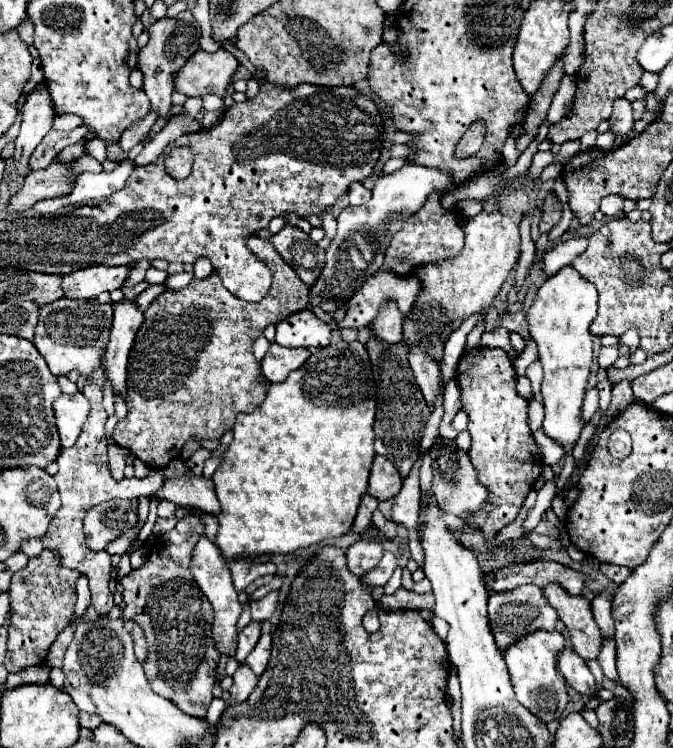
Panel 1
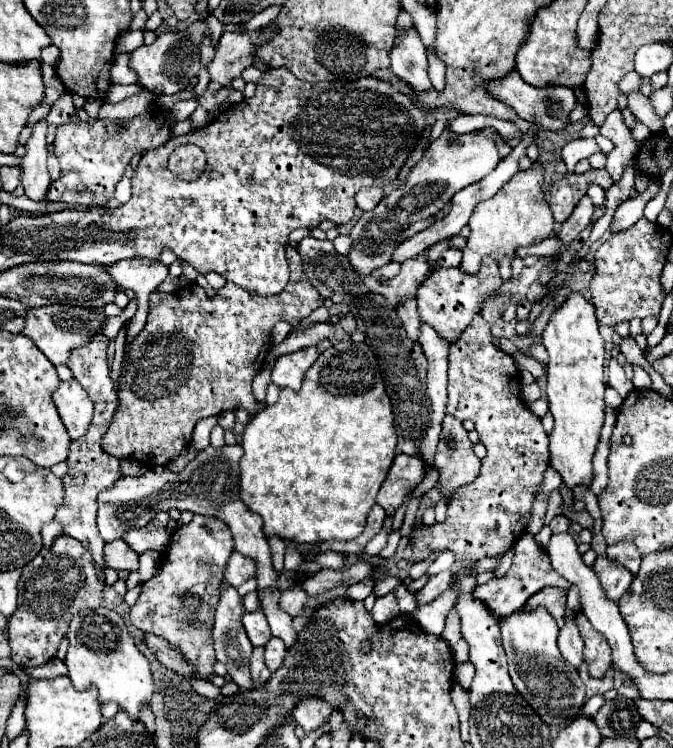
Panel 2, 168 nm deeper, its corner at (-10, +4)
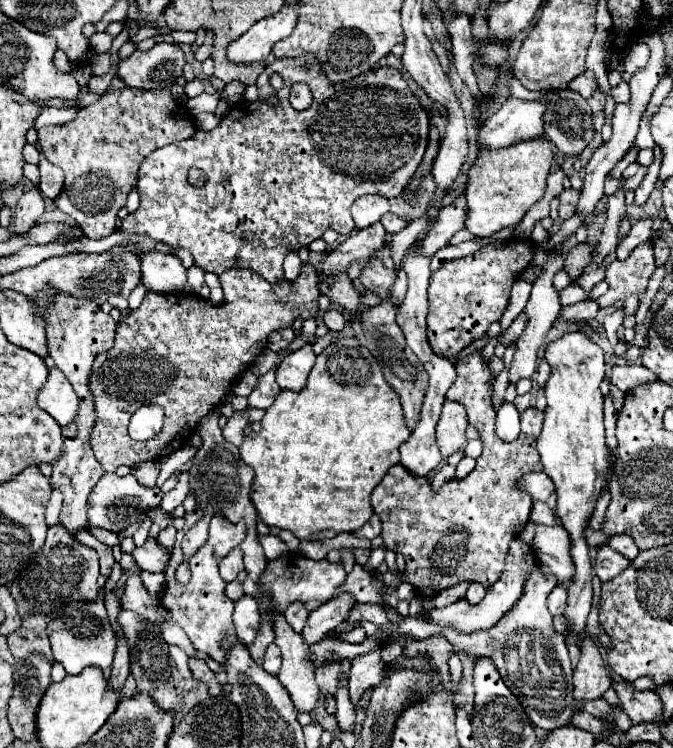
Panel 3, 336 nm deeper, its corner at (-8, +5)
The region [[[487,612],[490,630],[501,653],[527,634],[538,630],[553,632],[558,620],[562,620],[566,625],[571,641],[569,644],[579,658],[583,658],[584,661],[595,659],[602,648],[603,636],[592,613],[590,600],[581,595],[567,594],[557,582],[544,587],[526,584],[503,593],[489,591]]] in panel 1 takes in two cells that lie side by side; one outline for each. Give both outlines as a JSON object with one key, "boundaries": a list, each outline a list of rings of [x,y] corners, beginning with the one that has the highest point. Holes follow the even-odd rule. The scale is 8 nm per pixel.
{"boundaries":[[[[553,582],[541,587],[546,600],[558,612],[559,620],[566,625],[570,646],[583,660],[595,659],[602,648],[603,636],[592,613],[592,604],[584,596],[567,594]]],[[[535,584],[518,586],[503,593],[489,591],[487,612],[490,630],[501,653],[508,650],[510,646],[513,646],[515,642],[527,634],[538,632],[538,630],[553,632],[559,620],[558,612],[553,606],[550,606],[541,587]]]]}

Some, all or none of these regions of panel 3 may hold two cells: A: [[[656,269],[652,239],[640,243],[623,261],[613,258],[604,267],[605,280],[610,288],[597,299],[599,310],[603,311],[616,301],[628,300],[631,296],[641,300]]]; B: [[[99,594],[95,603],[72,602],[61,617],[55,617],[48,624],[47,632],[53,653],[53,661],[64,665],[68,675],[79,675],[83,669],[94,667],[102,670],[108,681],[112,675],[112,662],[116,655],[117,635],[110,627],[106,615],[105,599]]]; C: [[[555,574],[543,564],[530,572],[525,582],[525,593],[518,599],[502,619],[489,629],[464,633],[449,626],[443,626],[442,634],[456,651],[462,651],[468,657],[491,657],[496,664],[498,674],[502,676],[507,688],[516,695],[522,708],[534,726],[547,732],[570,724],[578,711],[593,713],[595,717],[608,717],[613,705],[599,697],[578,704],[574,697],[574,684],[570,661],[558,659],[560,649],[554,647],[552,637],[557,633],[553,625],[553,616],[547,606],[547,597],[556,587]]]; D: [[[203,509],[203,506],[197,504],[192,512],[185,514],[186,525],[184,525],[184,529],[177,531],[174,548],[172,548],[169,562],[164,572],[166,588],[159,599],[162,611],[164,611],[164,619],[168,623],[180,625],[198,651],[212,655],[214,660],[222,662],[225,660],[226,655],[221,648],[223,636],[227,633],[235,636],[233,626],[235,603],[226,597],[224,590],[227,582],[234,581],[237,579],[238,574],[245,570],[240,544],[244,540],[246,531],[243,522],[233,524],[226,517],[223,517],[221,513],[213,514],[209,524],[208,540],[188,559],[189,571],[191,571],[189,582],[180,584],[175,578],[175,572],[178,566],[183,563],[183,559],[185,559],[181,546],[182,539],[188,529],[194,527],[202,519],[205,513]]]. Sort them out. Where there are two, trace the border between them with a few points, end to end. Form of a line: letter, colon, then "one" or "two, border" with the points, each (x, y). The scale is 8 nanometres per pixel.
A: one
B: one
C: one
D: two, border (239, 546), (234, 546), (217, 563), (219, 574), (227, 581)

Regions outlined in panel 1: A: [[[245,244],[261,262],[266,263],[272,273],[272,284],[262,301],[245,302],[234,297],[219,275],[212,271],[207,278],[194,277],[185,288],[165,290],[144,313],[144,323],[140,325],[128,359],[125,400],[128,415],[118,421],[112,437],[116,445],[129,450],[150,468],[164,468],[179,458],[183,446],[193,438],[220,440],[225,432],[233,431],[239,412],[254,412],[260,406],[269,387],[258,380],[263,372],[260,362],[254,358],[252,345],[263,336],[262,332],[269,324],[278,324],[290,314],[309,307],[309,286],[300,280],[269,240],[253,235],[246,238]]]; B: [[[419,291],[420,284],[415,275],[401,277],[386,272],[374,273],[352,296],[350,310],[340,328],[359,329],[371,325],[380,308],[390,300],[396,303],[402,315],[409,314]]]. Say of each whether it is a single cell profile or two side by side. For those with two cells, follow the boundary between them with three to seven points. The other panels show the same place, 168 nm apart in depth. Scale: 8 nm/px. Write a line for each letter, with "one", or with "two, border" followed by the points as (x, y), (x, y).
A: one
B: one

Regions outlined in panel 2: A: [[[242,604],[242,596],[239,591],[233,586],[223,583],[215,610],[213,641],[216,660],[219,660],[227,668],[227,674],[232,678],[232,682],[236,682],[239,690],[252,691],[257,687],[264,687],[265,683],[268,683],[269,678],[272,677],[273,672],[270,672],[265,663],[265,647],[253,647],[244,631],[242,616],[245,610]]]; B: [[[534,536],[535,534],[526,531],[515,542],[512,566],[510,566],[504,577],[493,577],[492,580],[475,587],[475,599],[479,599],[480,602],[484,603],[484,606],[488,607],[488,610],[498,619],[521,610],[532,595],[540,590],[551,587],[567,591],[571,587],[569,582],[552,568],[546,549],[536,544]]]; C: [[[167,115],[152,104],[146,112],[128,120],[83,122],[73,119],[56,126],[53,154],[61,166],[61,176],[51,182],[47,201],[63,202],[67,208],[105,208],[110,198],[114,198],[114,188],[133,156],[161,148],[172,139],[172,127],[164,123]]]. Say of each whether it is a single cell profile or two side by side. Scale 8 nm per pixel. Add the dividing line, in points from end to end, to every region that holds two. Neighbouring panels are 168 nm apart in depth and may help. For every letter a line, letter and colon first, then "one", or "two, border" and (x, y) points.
A: two, border (253, 647), (249, 657), (249, 671), (251, 680), (257, 686)
B: one
C: one

